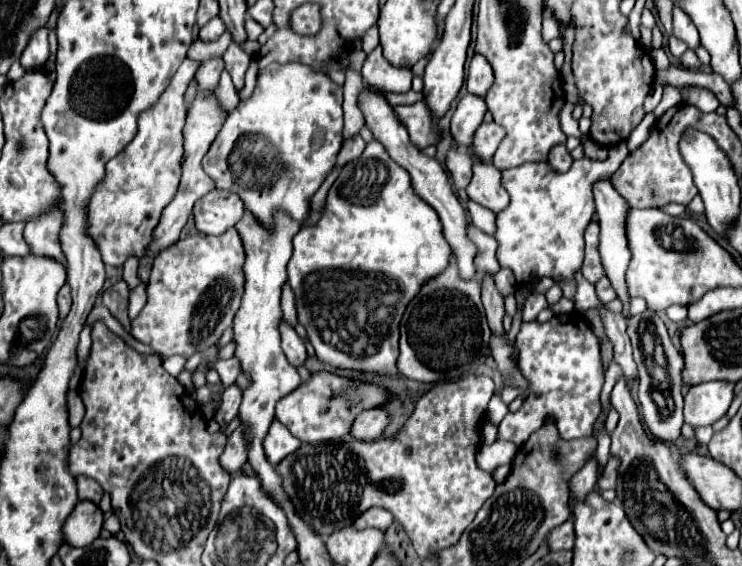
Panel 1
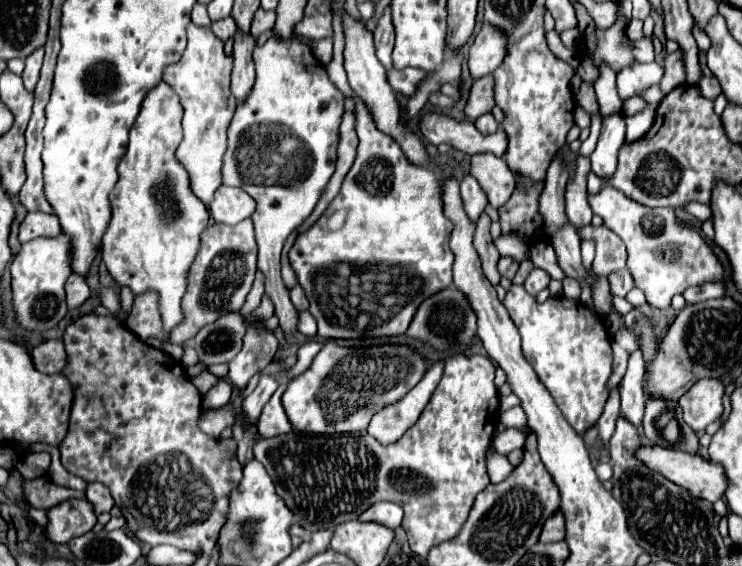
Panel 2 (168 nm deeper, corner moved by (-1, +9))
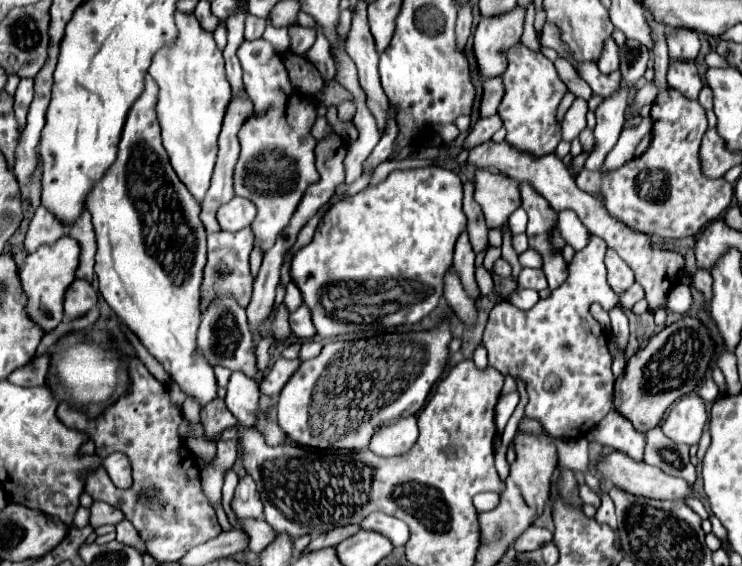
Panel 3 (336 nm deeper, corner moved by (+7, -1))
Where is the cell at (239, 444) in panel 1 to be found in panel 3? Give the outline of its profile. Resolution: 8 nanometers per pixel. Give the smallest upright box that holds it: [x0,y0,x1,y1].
[260,358,300,396]

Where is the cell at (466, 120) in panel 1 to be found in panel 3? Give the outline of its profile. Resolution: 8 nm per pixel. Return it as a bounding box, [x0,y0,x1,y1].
[480,78,504,118]

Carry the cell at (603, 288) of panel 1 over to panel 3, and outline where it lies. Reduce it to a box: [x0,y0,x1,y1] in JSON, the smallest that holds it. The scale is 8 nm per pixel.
[618,284,644,310]

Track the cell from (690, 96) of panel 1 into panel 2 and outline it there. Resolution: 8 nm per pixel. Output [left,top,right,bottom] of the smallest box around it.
[698,76,722,100]

